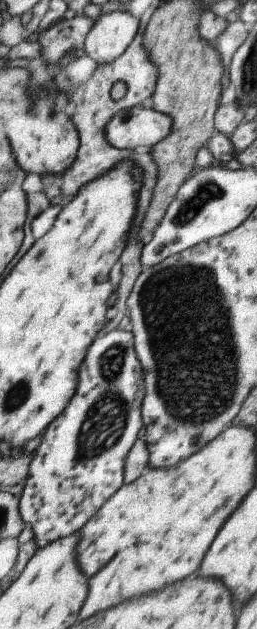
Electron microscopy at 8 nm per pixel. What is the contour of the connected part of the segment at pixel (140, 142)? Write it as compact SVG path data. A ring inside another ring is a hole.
M145 104L120 111L106 125L106 139L120 150L147 150L166 139L174 129L174 119Z

